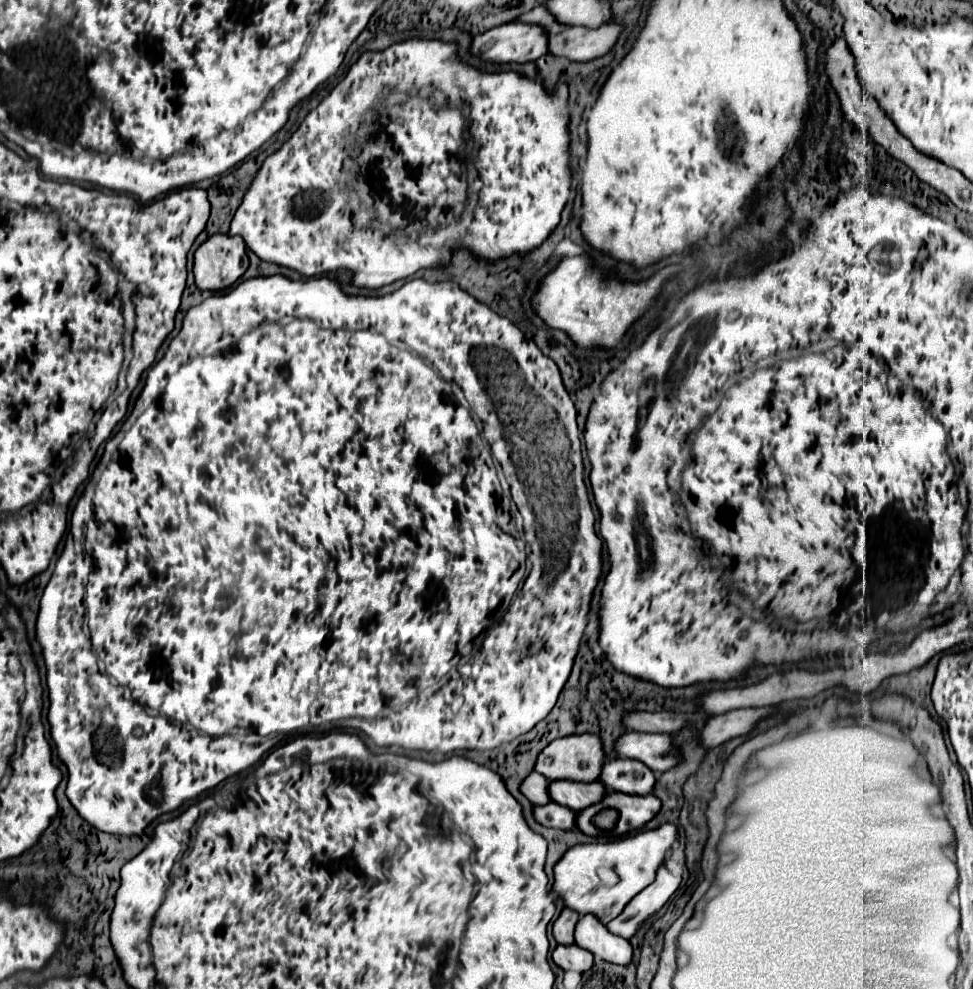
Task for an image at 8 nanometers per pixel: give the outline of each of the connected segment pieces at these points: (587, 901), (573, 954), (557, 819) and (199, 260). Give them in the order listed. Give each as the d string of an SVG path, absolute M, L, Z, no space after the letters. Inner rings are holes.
M661 824L655 830L643 830L635 836L607 842L607 844L579 844L569 848L563 858L555 864L555 884L553 890L563 898L565 908L573 908L579 916L593 914L601 924L609 924L617 918L623 908L645 890L657 874L657 868L665 862L667 850L677 840L675 824ZM599 870L611 870L617 874L615 884L605 884L599 878Z
M577 944L557 946L555 952L553 952L553 962L563 970L587 972L593 966L593 956L591 956L591 952L579 948Z
M547 804L547 806L535 806L535 818L539 824L547 828L559 828L559 830L577 830L577 812L561 806L561 804Z
M215 234L195 252L193 276L199 290L229 288L249 266L241 236Z

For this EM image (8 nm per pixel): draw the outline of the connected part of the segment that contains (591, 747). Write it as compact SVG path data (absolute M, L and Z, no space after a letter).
M575 734L575 736L565 736L557 738L551 742L537 758L535 770L543 774L547 780L575 780L575 782L595 782L601 776L605 760L605 750L603 742L597 734Z

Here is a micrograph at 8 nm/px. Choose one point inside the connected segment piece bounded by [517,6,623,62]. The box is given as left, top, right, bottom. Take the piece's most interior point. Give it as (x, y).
(579, 44)

